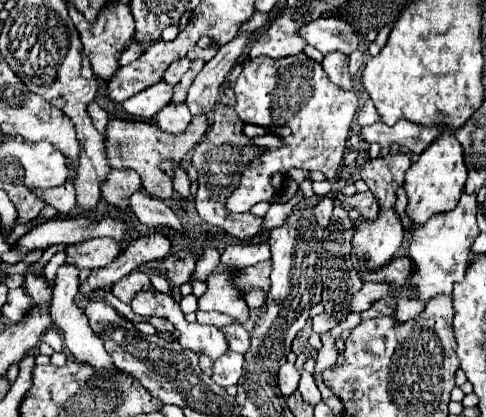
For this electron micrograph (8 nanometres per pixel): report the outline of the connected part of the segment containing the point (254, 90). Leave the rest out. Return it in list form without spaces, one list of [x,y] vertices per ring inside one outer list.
[[[304,53],[278,61],[270,57],[250,59],[236,81],[234,91],[238,117],[244,123],[268,127],[270,133],[276,133],[284,139],[284,147],[262,155],[258,161],[246,167],[240,185],[226,201],[226,207],[232,213],[244,213],[260,201],[270,201],[274,193],[274,173],[288,175],[292,167],[302,167],[308,171],[322,171],[328,179],[336,177],[346,151],[348,131],[358,109],[358,93],[338,89],[328,79],[322,65]]]

